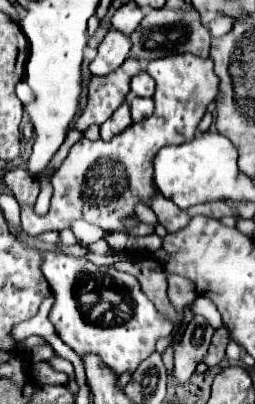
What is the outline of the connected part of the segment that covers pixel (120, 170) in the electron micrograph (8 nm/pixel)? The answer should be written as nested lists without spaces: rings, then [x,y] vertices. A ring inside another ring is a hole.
[[[173,55],[173,57],[167,57],[167,59],[155,59],[155,61],[151,61],[149,67],[147,67],[147,73],[157,83],[157,87],[155,87],[157,91],[153,95],[155,113],[147,121],[133,123],[123,133],[115,135],[115,139],[109,139],[109,141],[103,141],[103,139],[89,141],[87,137],[79,139],[71,147],[71,151],[65,157],[65,161],[61,163],[61,167],[51,177],[53,197],[51,197],[51,209],[49,209],[49,213],[43,215],[43,217],[39,217],[33,211],[31,205],[23,205],[21,207],[21,225],[23,225],[23,231],[27,235],[39,235],[39,233],[45,233],[45,231],[71,229],[71,223],[77,221],[77,219],[83,219],[83,221],[87,221],[91,225],[97,225],[105,233],[125,231],[123,219],[129,219],[129,217],[135,215],[135,205],[137,203],[143,203],[147,207],[151,207],[153,213],[157,215],[159,223],[169,233],[181,231],[191,221],[193,215],[207,215],[207,217],[213,217],[213,219],[221,219],[221,217],[227,217],[227,215],[237,217],[237,209],[231,207],[231,205],[227,205],[225,201],[209,201],[209,203],[203,203],[203,205],[195,205],[191,209],[179,209],[171,199],[167,199],[161,193],[157,193],[157,189],[153,185],[153,175],[151,175],[151,171],[153,171],[153,157],[157,155],[157,151],[161,147],[165,147],[165,145],[177,145],[177,143],[183,143],[183,141],[191,141],[195,137],[197,125],[203,119],[205,109],[215,99],[215,93],[217,93],[217,77],[213,73],[213,61],[211,59],[201,59],[201,57],[195,57],[195,55]]]

